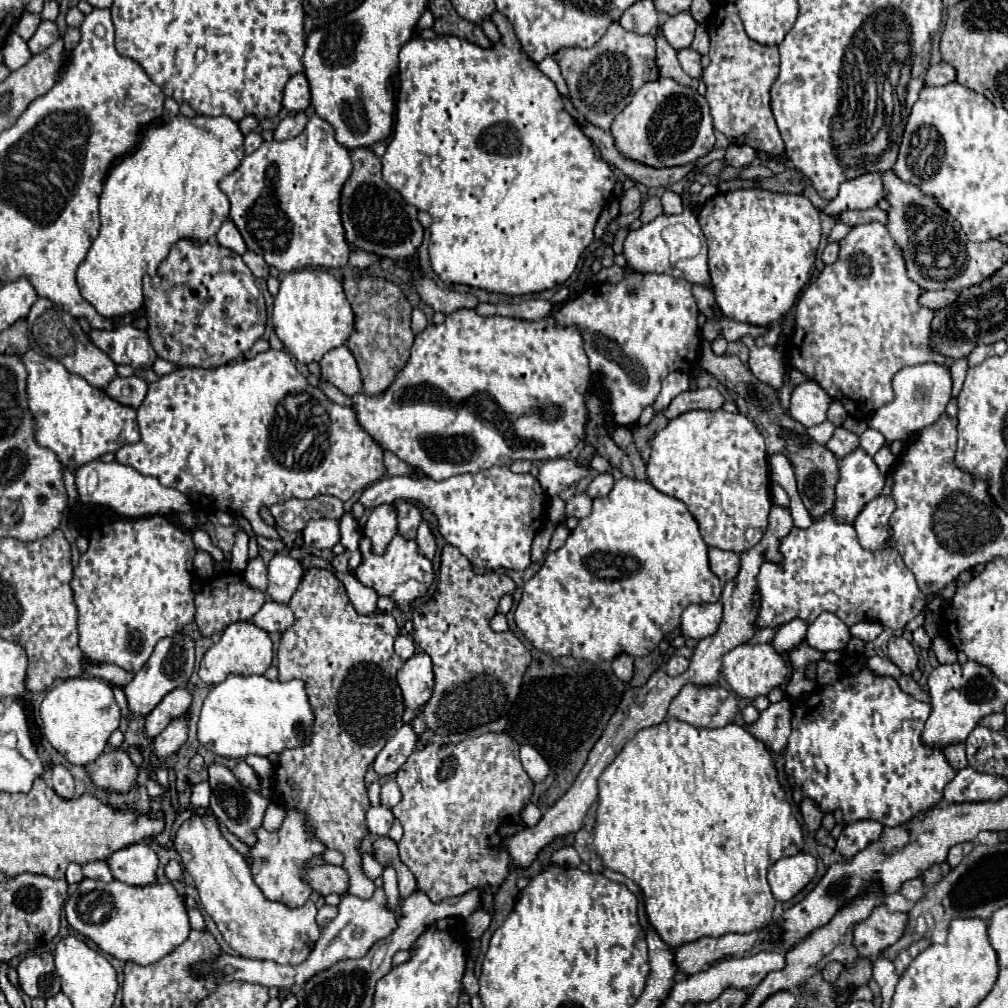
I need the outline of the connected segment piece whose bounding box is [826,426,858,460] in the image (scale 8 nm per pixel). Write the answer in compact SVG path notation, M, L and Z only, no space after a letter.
M838 426L834 430L834 434L832 434L832 438L826 442L826 448L832 450L838 456L838 460L840 460L848 452L852 452L852 448L856 448L856 444L858 444L858 436L854 432L848 432L846 428Z

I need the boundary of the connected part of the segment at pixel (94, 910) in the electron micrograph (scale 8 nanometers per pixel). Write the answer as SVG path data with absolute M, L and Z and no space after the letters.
M84 878L76 892L70 894L64 910L70 926L90 938L100 950L114 956L116 960L136 962L142 966L154 964L174 952L186 942L192 930L184 898L176 892L172 882L130 886L120 880L104 884Z

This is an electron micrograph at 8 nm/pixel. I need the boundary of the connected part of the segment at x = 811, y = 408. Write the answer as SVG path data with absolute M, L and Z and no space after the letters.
M808 380L792 390L790 416L806 428L816 426L826 420L826 410L830 402L832 398L818 384L814 380Z

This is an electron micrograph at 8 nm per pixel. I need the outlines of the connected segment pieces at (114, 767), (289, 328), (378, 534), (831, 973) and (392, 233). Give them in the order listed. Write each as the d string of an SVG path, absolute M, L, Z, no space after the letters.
M122 748L104 750L98 760L84 766L92 784L102 790L116 794L128 794L136 786L138 766L132 764L130 756Z
M294 270L282 282L274 298L272 324L276 336L286 350L302 364L318 362L328 350L346 344L352 328L354 314L342 284L324 270Z
M382 504L372 510L364 524L364 536L370 538L372 552L384 554L392 536L396 534L396 512L392 504Z
M830 962L830 964L824 966L822 976L824 976L824 980L828 980L828 982L836 982L836 978L838 978L840 972L842 972L842 964L840 964L840 962Z
M368 148L350 150L354 170L342 188L342 224L346 228L346 240L350 248L364 248L368 252L376 252L380 256L392 258L398 266L406 266L406 258L412 256L424 236L424 228L420 226L416 214L418 210L404 202L398 192L392 192L388 184L382 180L380 158Z

